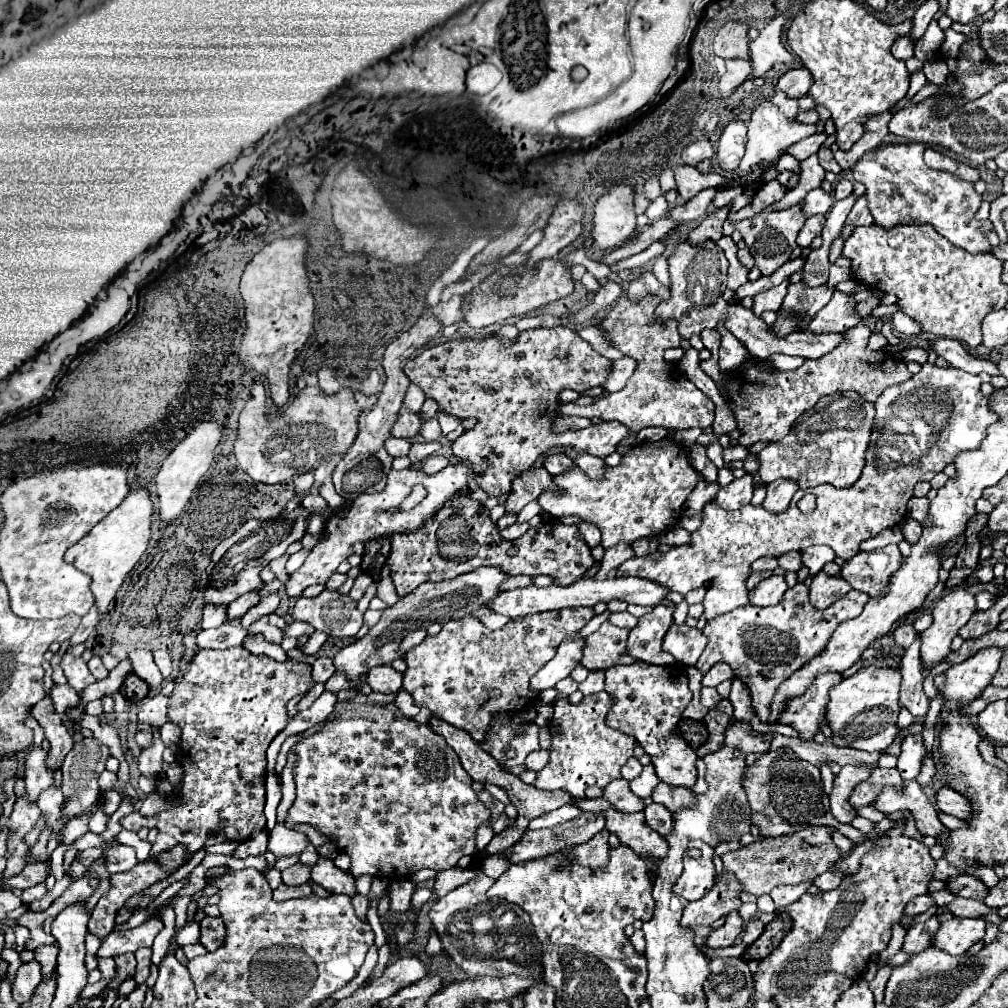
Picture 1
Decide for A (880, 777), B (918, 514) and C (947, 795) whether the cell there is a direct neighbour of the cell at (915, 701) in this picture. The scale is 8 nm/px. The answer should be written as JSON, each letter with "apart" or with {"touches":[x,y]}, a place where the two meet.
{"A":"apart","B":"apart","C":"apart"}

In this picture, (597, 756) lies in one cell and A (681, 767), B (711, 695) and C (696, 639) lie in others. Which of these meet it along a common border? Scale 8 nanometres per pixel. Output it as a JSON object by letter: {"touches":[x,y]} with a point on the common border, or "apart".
{"A":{"touches":[613,727]},"B":"apart","C":"apart"}

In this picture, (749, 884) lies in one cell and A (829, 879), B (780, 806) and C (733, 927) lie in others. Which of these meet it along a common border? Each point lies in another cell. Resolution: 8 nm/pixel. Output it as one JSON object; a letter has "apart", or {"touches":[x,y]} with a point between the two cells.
{"A":{"touches":[822,873]},"B":{"touches":[799,830]},"C":"apart"}

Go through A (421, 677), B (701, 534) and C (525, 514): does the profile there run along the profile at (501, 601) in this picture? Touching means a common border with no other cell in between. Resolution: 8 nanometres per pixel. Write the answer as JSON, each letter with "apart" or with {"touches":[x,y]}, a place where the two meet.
{"A":{"touches":[551,610]},"B":{"touches":[646,580]},"C":"apart"}

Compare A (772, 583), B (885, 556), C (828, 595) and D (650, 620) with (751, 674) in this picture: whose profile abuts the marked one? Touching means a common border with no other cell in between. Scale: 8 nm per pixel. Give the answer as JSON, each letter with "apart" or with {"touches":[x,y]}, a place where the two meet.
{"A":{"touches":[772,605]},"B":{"touches":[860,592]},"C":{"touches":[828,605]},"D":"apart"}

